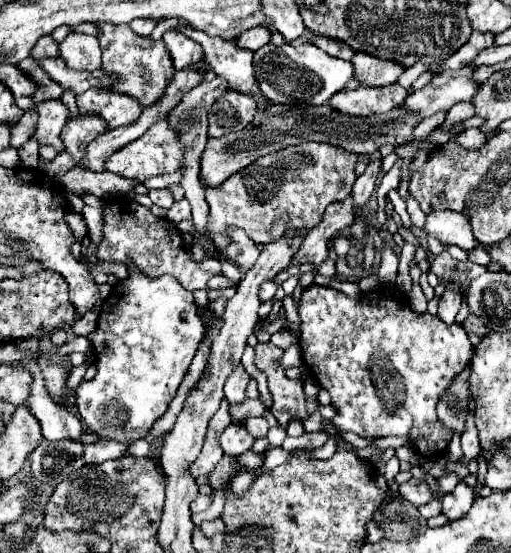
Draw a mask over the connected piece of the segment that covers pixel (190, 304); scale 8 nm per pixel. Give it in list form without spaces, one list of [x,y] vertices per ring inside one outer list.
[[[134,263],[128,265],[128,277],[118,281],[112,295],[102,303],[102,313],[98,317],[98,327],[90,333],[96,349],[98,373],[92,381],[82,381],[76,389],[76,405],[84,425],[98,433],[102,439],[134,441],[142,439],[152,423],[164,415],[170,401],[204,339],[204,321],[192,293],[188,293],[172,275],[162,275],[158,279],[146,277]]]

